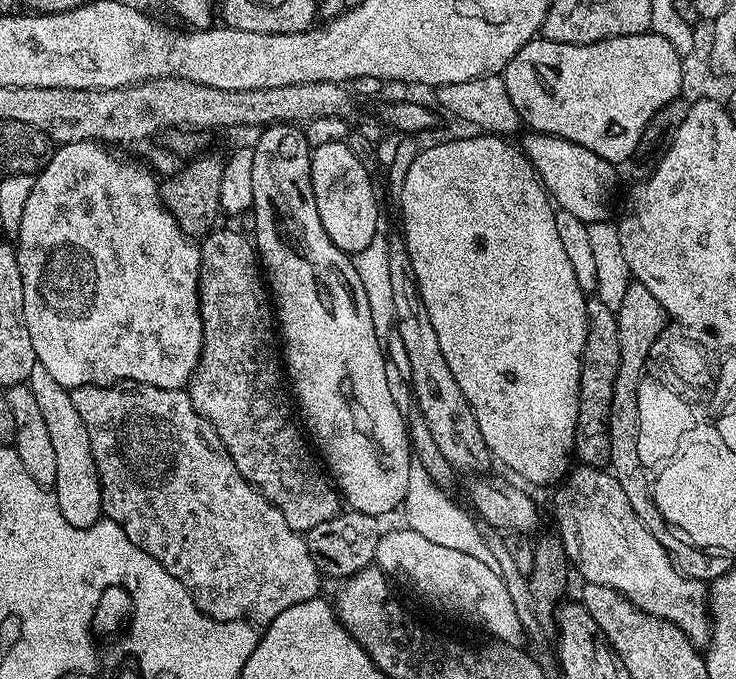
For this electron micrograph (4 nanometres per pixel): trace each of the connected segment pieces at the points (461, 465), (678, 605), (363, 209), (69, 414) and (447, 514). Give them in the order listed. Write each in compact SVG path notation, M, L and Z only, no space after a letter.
M391 237L388 241L389 252L389 273L392 291L392 303L395 312L394 330L401 335L403 344L405 344L406 354L409 355L410 376L409 381L412 383L414 396L416 398L417 411L423 416L430 429L430 434L434 437L434 442L438 445L438 450L446 458L455 471L476 472L472 474L482 474L489 468L492 463L492 455L486 446L485 439L482 437L482 430L478 427L477 419L474 418L474 412L471 410L469 403L466 402L465 394L458 387L458 382L454 379L454 374L450 371L450 366L446 363L446 358L439 349L438 334L431 325L430 314L426 311L425 303L422 302L420 287L417 286L417 276L414 274L413 263L410 261L409 250L405 246L403 237Z
M576 466L569 471L566 479L559 485L556 492L556 528L561 542L564 544L564 552L568 555L569 565L581 576L581 581L597 584L598 586L610 586L610 590L618 590L630 603L638 606L646 614L654 618L662 618L682 630L686 638L697 646L707 645L712 638L712 622L708 610L708 584L703 580L695 580L684 576L672 563L672 557L642 526L638 514L630 506L626 493L622 486L618 486L616 477L611 471L604 468L589 468Z
M326 142L322 146L312 148L311 153L314 202L318 202L318 218L322 218L326 234L330 234L330 242L334 242L338 250L349 254L365 250L366 246L370 245L370 240L378 234L376 223L380 220L380 208L376 205L376 188L372 185L373 173L362 166L362 162L351 153L344 142Z
M36 363L26 383L28 389L34 394L38 407L42 409L46 430L50 430L50 442L54 442L54 454L58 454L60 473L56 479L54 495L60 512L68 519L70 526L88 528L101 519L102 494L98 470L88 445L90 434L86 434L86 422L82 422L82 418L78 418L78 410L74 410L71 391L54 382L54 378L50 378L49 372L40 364Z
M413 466L410 470L410 486L406 486L406 498L402 505L403 523L414 530L414 534L422 534L422 538L432 536L432 542L440 540L438 546L462 550L462 554L471 554L473 558L478 558L478 562L494 565L494 557L490 554L485 535L480 534L475 522L442 492L444 491L432 483L424 468Z

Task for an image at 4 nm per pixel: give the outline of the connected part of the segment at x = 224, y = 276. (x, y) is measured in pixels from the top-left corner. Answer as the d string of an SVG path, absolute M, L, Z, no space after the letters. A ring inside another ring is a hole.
M217 227L203 237L200 244L200 313L204 345L196 371L186 385L192 406L212 425L213 433L224 444L242 478L251 482L274 507L282 510L282 518L286 518L296 532L306 534L314 526L338 515L342 497L318 463L294 415L286 376L282 371L282 356L274 335L274 308L270 303L269 289L262 279L258 253L249 237L247 240L232 228Z

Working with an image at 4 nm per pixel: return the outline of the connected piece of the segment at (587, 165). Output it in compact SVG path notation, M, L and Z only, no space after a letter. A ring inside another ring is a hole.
M541 132L526 133L521 149L540 176L540 180L553 199L553 203L563 212L572 214L585 224L595 224L608 220L609 212L616 194L619 177L615 165L599 158L592 150L570 142L560 136Z

